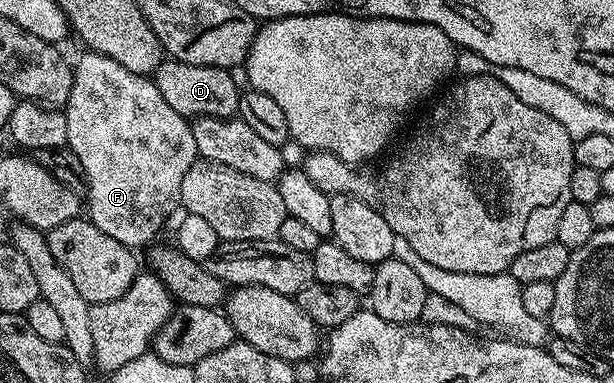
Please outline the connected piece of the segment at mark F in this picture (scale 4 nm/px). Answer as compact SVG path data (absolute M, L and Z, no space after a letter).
M86 51L84 55L85 57L81 61L76 61L73 69L71 94L69 95L69 100L63 106L63 111L67 118L67 148L74 152L76 158L79 158L79 163L82 167L81 176L85 180L86 186L89 187L87 216L95 226L99 226L99 230L103 230L103 234L107 234L110 238L115 238L115 242L123 242L123 246L134 250L140 250L141 247L144 249L156 241L153 239L156 238L157 231L160 228L164 229L168 225L169 216L181 203L183 177L187 174L187 170L191 170L193 163L199 159L197 147L195 146L195 134L190 121L186 117L175 114L175 110L171 110L171 106L167 106L167 102L163 102L163 94L159 94L157 85L153 83L150 77L135 74L131 70L127 70L127 66L119 66L119 62L115 62L98 52Z

